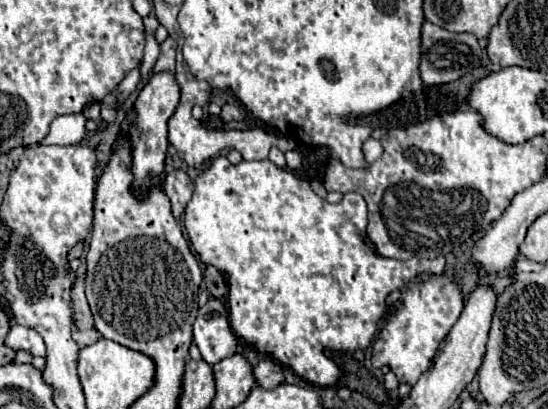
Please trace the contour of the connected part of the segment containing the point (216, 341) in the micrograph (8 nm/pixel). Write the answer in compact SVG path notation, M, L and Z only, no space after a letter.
M210 298L194 322L194 342L208 364L216 364L236 354L236 336L230 330L228 308L222 300Z

